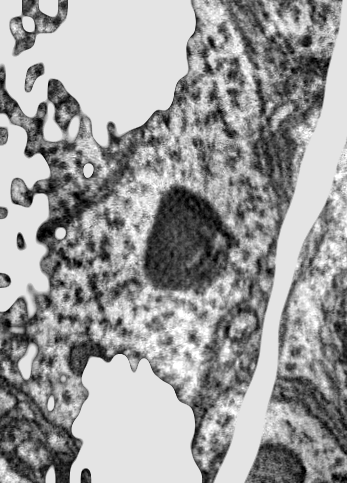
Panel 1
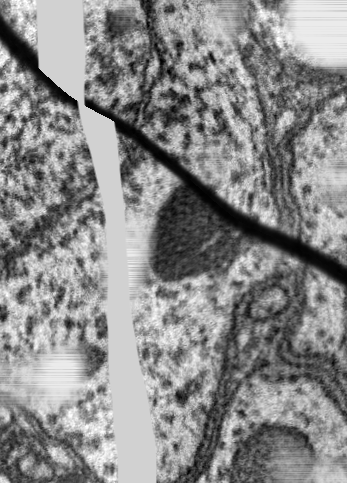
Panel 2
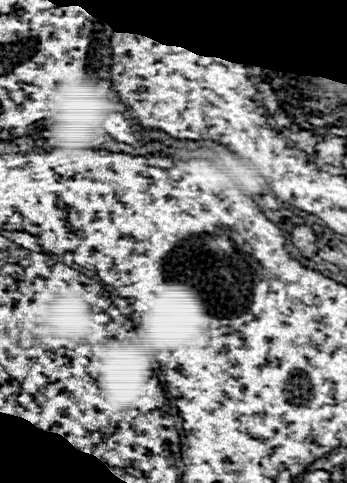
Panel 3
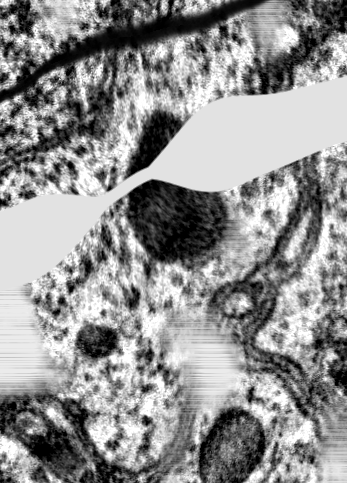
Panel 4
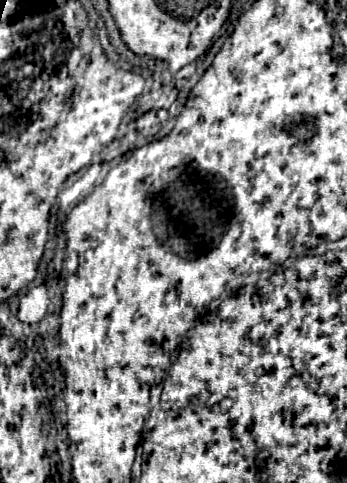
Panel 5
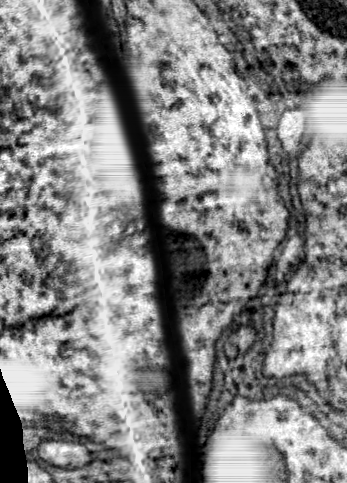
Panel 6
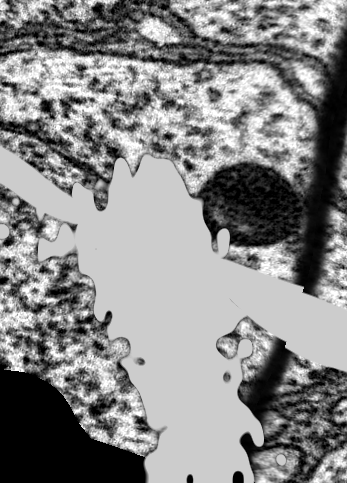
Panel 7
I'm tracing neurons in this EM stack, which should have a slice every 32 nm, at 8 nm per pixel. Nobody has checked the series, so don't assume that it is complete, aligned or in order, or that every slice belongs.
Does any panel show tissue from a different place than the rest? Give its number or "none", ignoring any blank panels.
none

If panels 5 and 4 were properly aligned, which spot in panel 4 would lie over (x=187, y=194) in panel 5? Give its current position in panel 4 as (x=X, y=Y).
(x=186, y=231)

